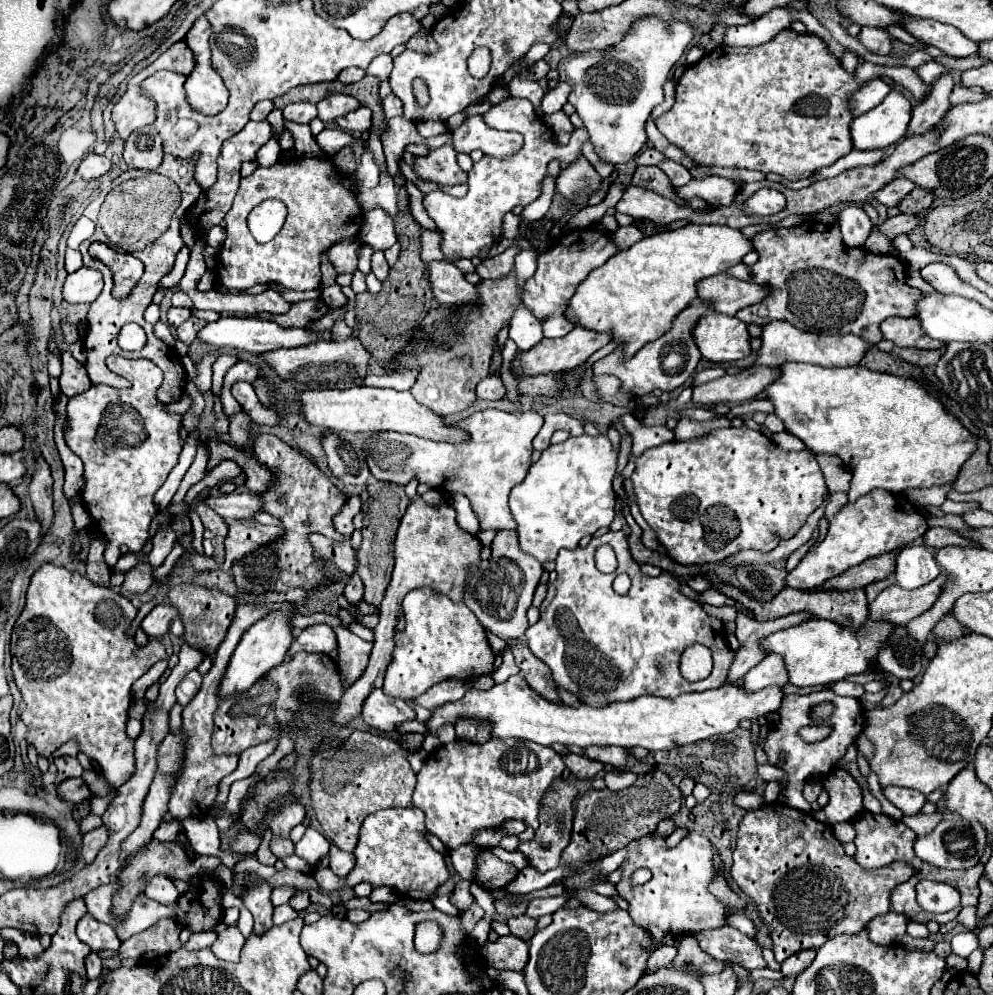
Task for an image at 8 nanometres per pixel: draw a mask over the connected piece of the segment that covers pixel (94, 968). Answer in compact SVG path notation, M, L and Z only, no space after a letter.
M90 953L88 955L88 961L86 961L86 973L90 979L96 979L100 973L102 973L102 959L98 953Z

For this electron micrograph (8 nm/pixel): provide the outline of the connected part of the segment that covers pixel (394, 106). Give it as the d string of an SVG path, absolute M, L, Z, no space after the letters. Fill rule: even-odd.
M390 93L386 99L384 99L384 115L390 119L390 117L398 117L398 115L402 115L402 109L404 109L404 105L402 105L402 101L394 95L394 93Z

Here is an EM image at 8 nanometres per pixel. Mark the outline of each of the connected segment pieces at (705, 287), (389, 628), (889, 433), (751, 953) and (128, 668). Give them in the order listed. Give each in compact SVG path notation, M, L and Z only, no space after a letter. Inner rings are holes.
M726 273L708 277L698 285L698 297L710 301L712 309L724 315L736 315L740 309L764 301L770 291L770 285L740 281Z
M422 497L412 499L396 533L396 541L394 541L396 565L394 565L392 581L380 603L380 621L374 627L374 647L370 653L370 663L364 675L350 689L344 691L342 699L338 701L338 709L330 719L332 725L346 727L354 717L362 713L362 703L370 695L370 691L382 685L384 669L392 659L392 637L396 631L396 619L402 615L402 599L406 597L406 593L416 587L432 587L444 593L446 597L450 597L454 603L458 603L464 591L466 567L470 563L480 561L480 551L482 551L480 539L458 525L456 511L452 505L448 503L428 505Z
M808 363L782 365L782 375L766 391L782 417L786 431L796 435L814 453L838 455L852 473L848 499L856 501L872 489L886 489L902 493L906 489L924 489L932 485L946 485L958 477L964 461L976 451L976 437L934 399L914 379L896 377L890 373L876 373L866 367L820 367Z
M718 927L708 929L696 935L698 945L718 961L738 963L746 969L764 969L764 957L756 941L734 927Z
M48 563L48 565L42 565L42 567L32 575L30 587L28 587L28 593L26 593L24 611L22 611L20 617L18 617L18 621L16 621L16 625L14 625L14 631L12 631L12 639L10 639L12 673L14 673L14 681L16 681L18 689L22 691L22 697L24 697L24 703L26 703L26 711L22 711L20 717L22 717L22 721L24 721L26 727L28 727L28 745L36 749L38 757L50 757L50 755L52 755L58 747L62 747L66 741L70 741L70 739L78 741L78 749L94 761L94 765L96 765L96 767L102 771L102 775L106 777L108 785L114 787L114 789L120 787L120 785L124 785L124 783L132 777L132 773L136 771L136 765L134 765L134 741L126 735L128 707L130 707L130 687L132 687L132 683L134 683L138 677L142 677L154 663L158 663L158 661L162 661L162 659L168 659L168 655L166 655L166 651L164 651L164 645L162 645L158 639L150 639L146 647L138 647L138 645L134 643L134 639L128 637L128 627L130 627L132 619L136 617L136 611L138 611L138 609L136 609L126 597L122 597L120 593L116 593L116 591L112 591L112 589L108 589L108 587L96 587L90 579L82 577L80 573L70 573L70 571L66 571L64 567L58 567L58 565L50 565L50 563ZM120 605L124 605L124 621L120 621L120 625L116 625L116 621L122 617ZM96 619L98 619L100 623L112 621L112 623L116 625L116 629L104 629L104 625L96 625Z

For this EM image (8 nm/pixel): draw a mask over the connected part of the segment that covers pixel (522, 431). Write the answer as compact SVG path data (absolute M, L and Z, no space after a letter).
M486 409L470 415L456 425L468 431L472 439L460 445L448 445L396 431L370 433L364 439L364 453L370 473L378 481L406 485L416 477L420 483L444 487L450 493L462 493L472 501L472 507L480 517L482 531L516 529L516 521L508 507L508 493L528 475L528 469L532 465L532 439L542 429L544 417L534 411Z

